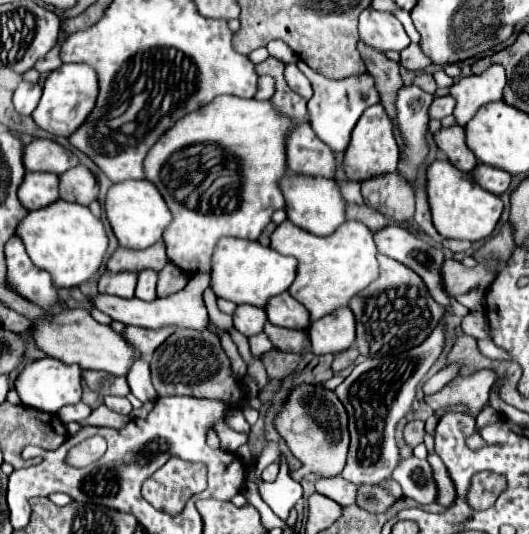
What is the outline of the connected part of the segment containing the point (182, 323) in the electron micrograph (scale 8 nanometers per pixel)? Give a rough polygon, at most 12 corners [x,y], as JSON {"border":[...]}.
{"border":[[208,273],[164,299],[94,295],[92,307],[124,325],[204,329]]}

